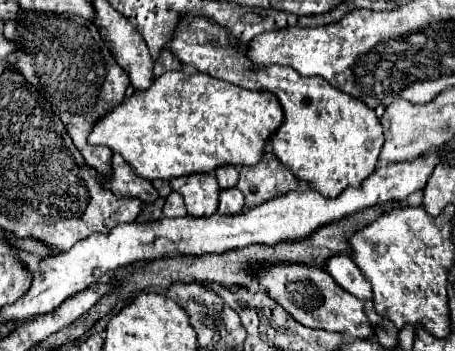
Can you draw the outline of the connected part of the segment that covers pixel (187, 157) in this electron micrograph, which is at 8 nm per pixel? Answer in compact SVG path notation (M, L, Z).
M168 71L156 77L146 91L136 91L98 119L88 135L88 143L106 145L114 153L120 153L134 173L144 179L172 179L192 173L210 173L220 165L242 167L258 163L264 153L266 139L270 139L282 119L282 107L268 91L242 89L206 73L194 73L190 77L186 71Z

